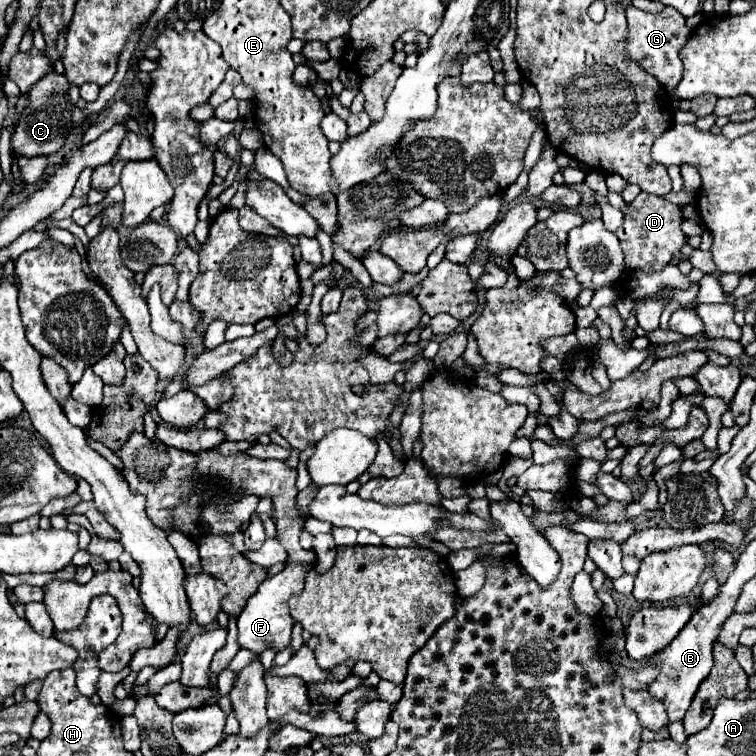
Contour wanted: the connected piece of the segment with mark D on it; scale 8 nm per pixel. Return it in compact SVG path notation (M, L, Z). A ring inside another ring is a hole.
M640 192L634 202L630 202L630 212L624 216L622 228L618 228L616 236L620 238L624 258L626 258L626 276L628 280L632 270L662 270L666 264L670 264L672 254L680 250L682 244L686 244L686 236L680 230L680 210L666 202L660 196L652 196L646 192Z

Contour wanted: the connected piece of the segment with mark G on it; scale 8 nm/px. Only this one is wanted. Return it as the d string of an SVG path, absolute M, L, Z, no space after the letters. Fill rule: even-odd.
M666 6L662 12L658 14L650 14L650 12L642 12L638 8L628 8L626 10L626 18L628 18L628 38L626 38L626 52L628 58L636 64L640 64L648 74L652 74L668 92L672 92L676 88L676 84L680 82L682 76L682 60L680 60L680 50L684 48L684 44L690 40L692 30L686 26L686 18Z

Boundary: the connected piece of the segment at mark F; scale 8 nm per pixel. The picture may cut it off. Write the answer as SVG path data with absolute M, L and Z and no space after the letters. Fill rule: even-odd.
M288 564L280 574L266 578L256 594L246 602L244 610L238 616L238 644L240 648L246 648L250 652L264 652L266 648L276 648L282 650L290 644L290 632L294 626L294 620L290 616L290 606L288 600L292 596L300 596L304 588L304 576L310 572L314 564Z

